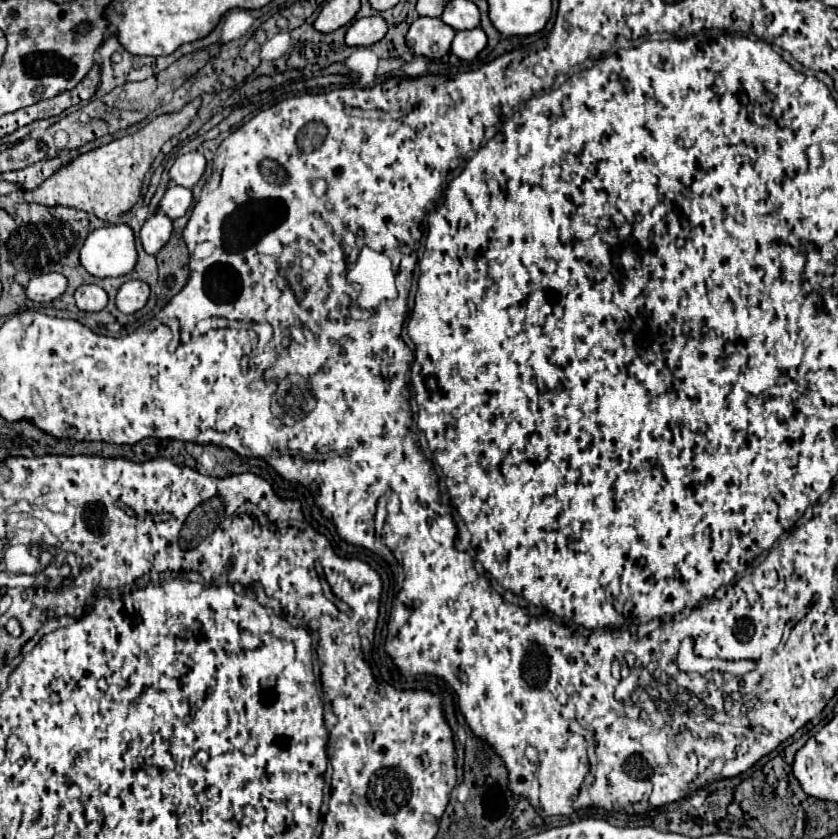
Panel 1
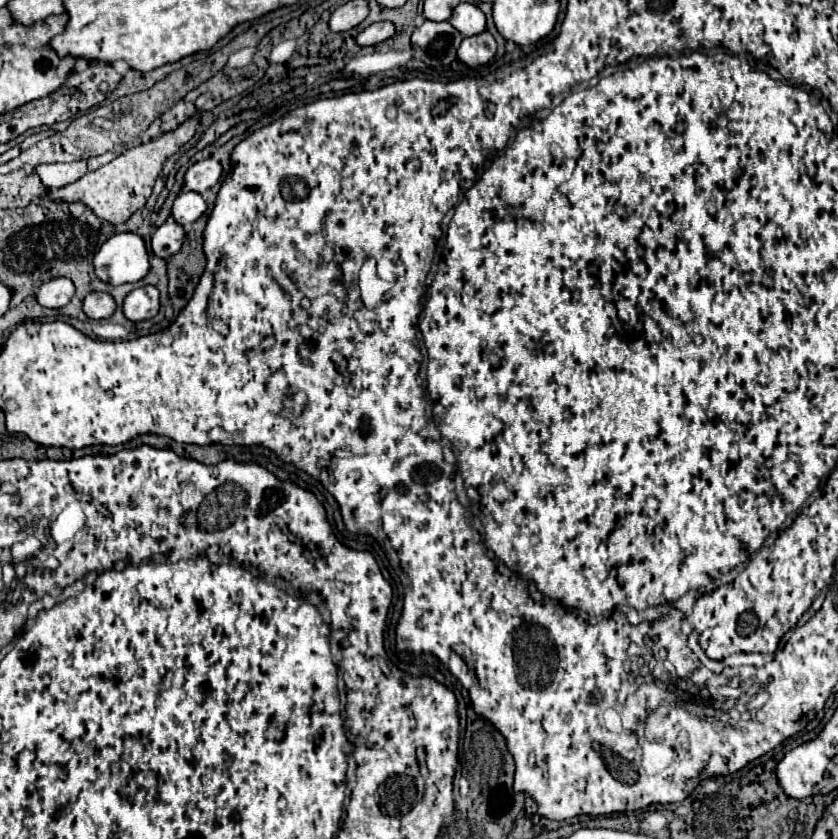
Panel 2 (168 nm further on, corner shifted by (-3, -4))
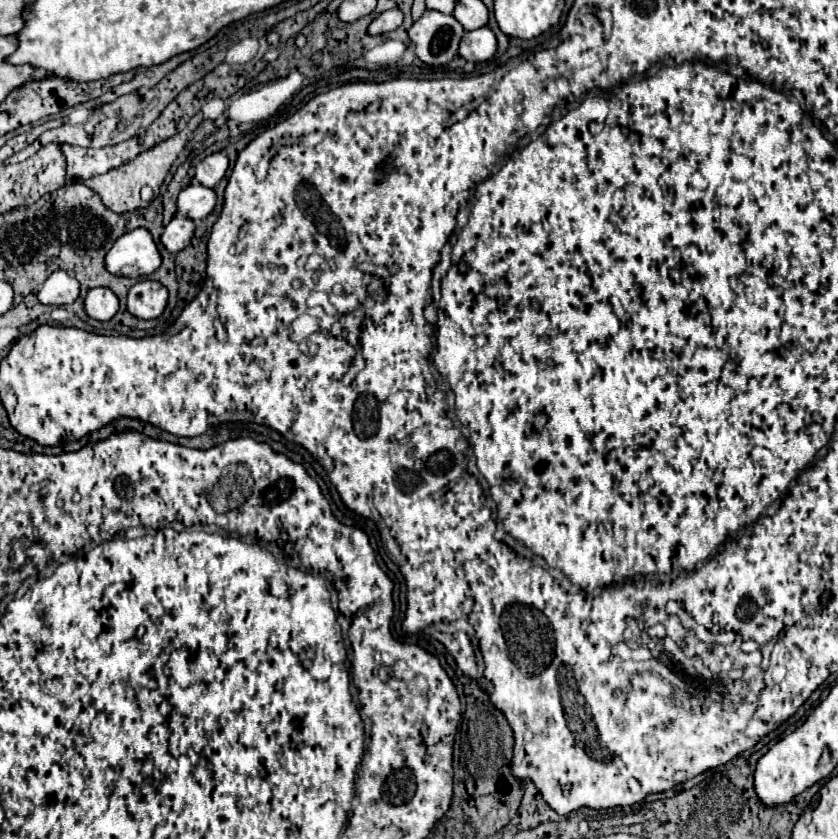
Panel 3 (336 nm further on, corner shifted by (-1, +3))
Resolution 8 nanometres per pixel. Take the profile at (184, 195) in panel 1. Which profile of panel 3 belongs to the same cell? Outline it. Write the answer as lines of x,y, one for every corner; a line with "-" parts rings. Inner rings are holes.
192,180
178,196
178,212
188,216
190,220
204,220
212,214
216,206
216,192
212,188
204,188
200,182

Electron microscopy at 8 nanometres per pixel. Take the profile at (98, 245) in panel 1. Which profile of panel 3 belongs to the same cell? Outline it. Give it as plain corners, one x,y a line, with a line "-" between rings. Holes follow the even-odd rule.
136,228
110,248
106,256
106,268
118,276
150,276
162,264
162,256
152,240
152,234
146,228

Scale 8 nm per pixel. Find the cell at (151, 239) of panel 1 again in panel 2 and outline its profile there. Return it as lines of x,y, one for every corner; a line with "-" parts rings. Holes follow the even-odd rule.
168,217
166,223
160,225
152,235
152,253
160,259
168,259
170,255
180,251
182,239
184,239
184,227
178,225
172,217

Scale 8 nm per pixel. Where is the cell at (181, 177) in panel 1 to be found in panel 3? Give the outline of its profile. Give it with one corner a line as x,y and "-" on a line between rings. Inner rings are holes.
224,152
210,154
196,166
196,180
206,188
214,188
226,176
228,164
230,162

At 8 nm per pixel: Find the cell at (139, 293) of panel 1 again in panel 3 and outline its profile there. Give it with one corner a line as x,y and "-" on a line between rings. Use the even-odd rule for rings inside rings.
140,280
128,292
128,312
142,320
158,318
168,304
168,290
156,280

